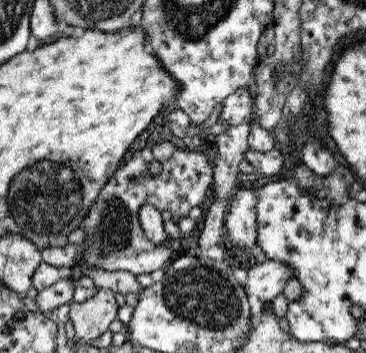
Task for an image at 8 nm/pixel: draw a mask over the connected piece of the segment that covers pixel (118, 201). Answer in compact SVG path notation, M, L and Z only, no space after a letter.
M150 146L142 148L105 183L81 223L86 238L80 243L82 251L77 263L104 271L129 271L138 276L163 269L172 261L175 255L172 246L154 245L145 235L138 214L140 208L151 205L161 212L170 211L174 217L188 216L192 207L202 205L212 194L215 159L210 151L177 148L173 157L162 164L162 172L157 177L148 172L152 160Z

